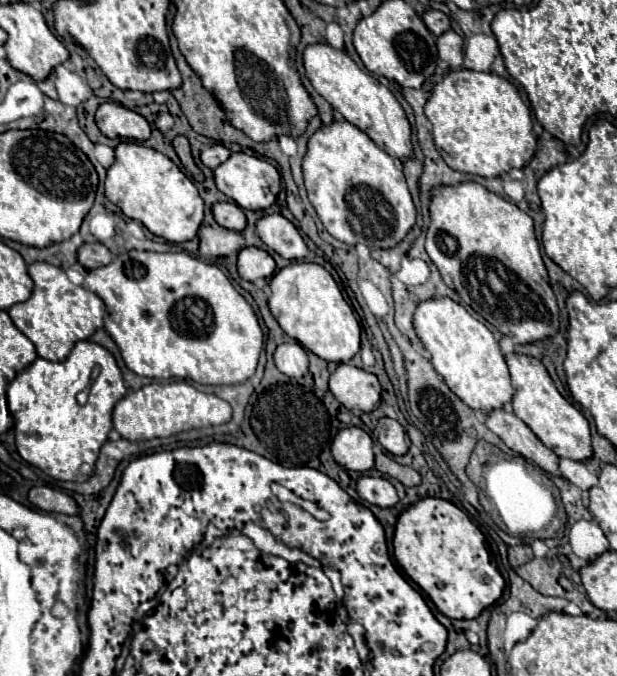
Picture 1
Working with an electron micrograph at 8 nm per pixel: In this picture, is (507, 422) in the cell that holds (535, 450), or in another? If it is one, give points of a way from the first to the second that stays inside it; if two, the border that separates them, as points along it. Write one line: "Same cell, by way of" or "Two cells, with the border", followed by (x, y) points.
Same cell, by way of (523, 432)

